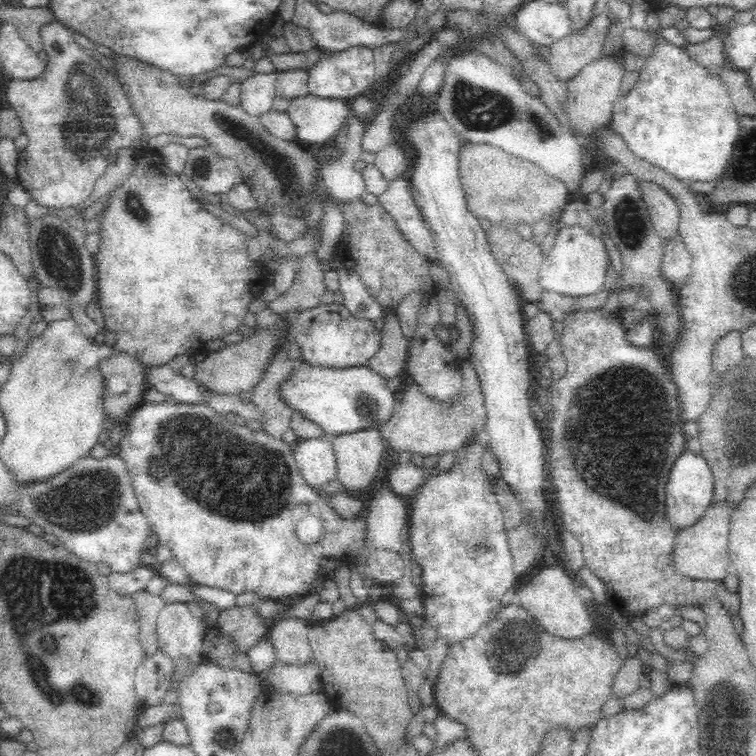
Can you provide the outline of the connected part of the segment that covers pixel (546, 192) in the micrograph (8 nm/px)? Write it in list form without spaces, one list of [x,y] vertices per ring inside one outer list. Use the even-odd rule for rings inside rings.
[[[462,140],[458,151],[457,165],[463,191],[466,193],[467,206],[478,218],[485,218],[492,223],[508,227],[517,220],[524,220],[532,225],[548,214],[559,215],[562,207],[568,201],[570,187],[562,177],[550,175],[536,163],[528,162],[528,160],[510,153],[510,151],[505,151],[502,147],[494,145],[494,143]]]

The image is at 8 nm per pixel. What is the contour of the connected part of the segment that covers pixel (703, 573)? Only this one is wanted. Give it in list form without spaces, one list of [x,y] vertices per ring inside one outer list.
[[[725,504],[709,506],[692,525],[674,536],[669,554],[672,573],[690,580],[717,581],[725,578],[730,571],[727,555],[727,530],[732,508]]]

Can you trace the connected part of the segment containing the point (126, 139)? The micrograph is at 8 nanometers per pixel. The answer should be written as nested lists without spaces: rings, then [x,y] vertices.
[[[46,24],[40,34],[43,50],[49,58],[47,73],[29,82],[10,80],[4,88],[4,96],[21,120],[22,133],[28,139],[26,148],[18,154],[18,183],[30,196],[40,203],[46,203],[53,210],[79,204],[90,196],[95,181],[106,168],[108,156],[119,148],[129,146],[137,135],[137,122],[117,78],[80,47],[66,24]]]

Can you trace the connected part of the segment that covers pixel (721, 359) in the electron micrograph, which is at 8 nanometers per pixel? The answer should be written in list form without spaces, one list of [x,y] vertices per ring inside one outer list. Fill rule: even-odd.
[[[730,330],[714,341],[711,358],[711,368],[714,372],[724,372],[732,364],[742,360],[744,356],[742,341],[743,332],[741,330]]]

